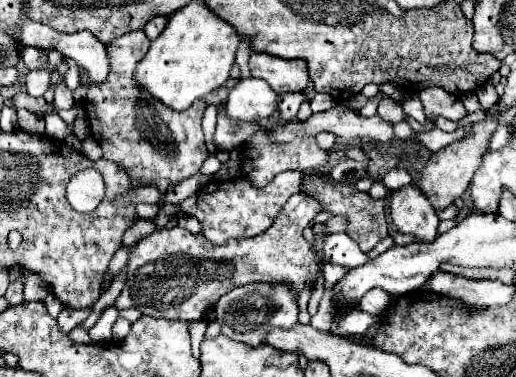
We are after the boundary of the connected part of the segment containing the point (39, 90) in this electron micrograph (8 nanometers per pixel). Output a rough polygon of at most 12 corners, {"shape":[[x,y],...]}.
{"shape":[[37,70],[25,76],[27,94],[39,98],[49,88],[53,70]]}

